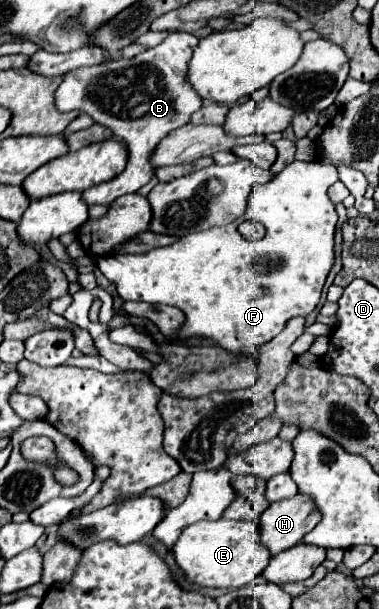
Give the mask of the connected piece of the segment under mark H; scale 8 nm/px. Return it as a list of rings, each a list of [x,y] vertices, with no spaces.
[[[296,495],[288,501],[272,503],[260,517],[258,533],[260,543],[270,549],[270,555],[278,555],[302,541],[302,537],[314,529],[320,521],[316,507],[308,497]]]

